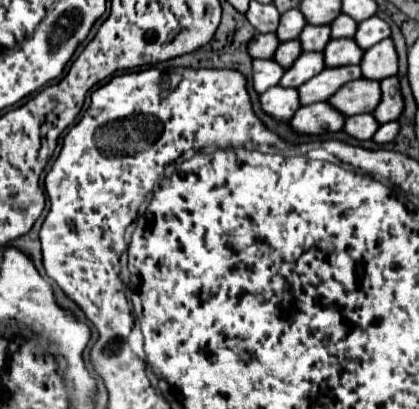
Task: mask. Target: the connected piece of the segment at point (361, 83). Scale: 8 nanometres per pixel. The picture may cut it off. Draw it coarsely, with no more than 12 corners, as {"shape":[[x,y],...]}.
{"shape":[[349,81],[329,99],[347,117],[373,113],[379,81]]}

